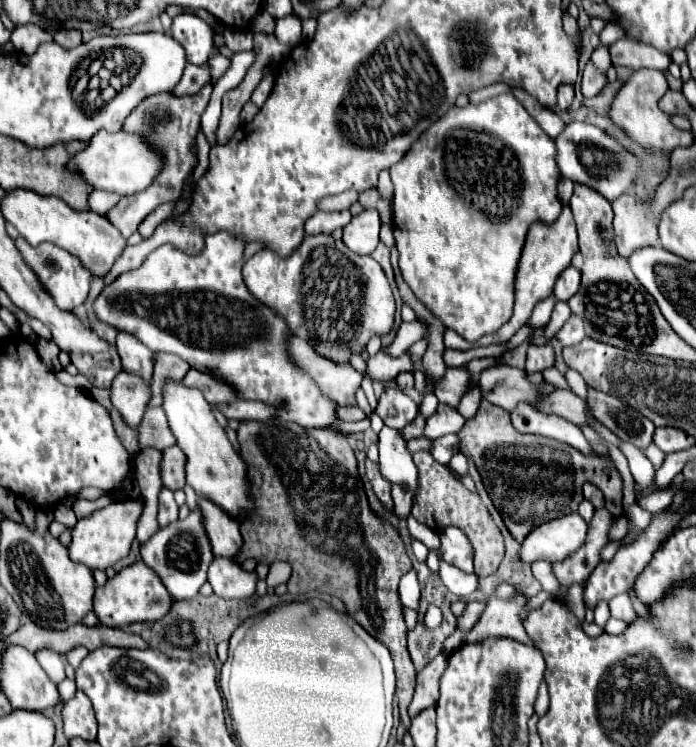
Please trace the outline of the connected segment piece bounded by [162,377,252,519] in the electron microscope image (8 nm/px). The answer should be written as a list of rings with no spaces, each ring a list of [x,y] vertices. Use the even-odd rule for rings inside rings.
[[[168,377],[162,387],[162,409],[166,413],[170,431],[176,437],[176,445],[186,455],[186,483],[194,487],[198,497],[214,501],[234,519],[238,519],[240,513],[250,511],[252,503],[246,493],[246,465],[230,445],[226,431],[214,419],[200,389],[190,389],[182,381]]]

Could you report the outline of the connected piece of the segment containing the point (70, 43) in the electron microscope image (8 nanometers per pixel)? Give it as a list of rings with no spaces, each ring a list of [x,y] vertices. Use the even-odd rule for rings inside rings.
[[[62,29],[62,31],[56,31],[54,41],[56,41],[58,45],[62,45],[64,49],[72,49],[72,47],[78,47],[78,45],[82,43],[82,33],[80,33],[80,31]]]

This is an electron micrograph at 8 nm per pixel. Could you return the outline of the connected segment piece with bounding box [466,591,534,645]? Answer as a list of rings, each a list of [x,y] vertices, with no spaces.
[[[516,591],[516,595],[510,599],[492,599],[494,611],[482,613],[480,621],[468,633],[466,641],[472,643],[472,641],[482,641],[484,637],[512,637],[520,643],[534,645],[522,627],[520,613],[522,613],[524,605],[526,605],[524,591],[522,591],[522,597]]]

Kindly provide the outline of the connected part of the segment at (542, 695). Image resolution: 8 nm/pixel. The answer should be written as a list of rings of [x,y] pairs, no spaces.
[[[543,680],[539,687],[536,703],[534,705],[535,713],[539,717],[542,717],[549,708],[549,695],[547,695],[549,693],[546,686],[547,684],[545,680]]]

